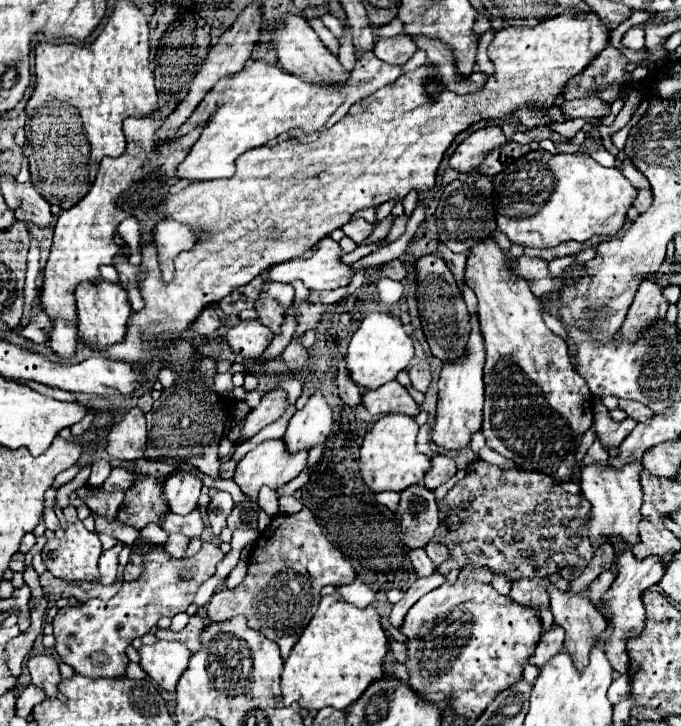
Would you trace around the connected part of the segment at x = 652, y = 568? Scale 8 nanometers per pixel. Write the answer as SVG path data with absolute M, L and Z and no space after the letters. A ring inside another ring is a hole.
M623 551L619 553L617 557L617 579L615 583L611 585L611 589L603 595L603 605L599 607L601 609L601 615L605 615L605 619L609 621L609 625L613 627L613 633L611 633L611 639L605 643L603 651L609 659L609 663L613 665L615 671L619 673L627 673L629 671L629 657L627 657L627 647L625 643L639 635L645 627L645 607L643 607L643 601L641 601L641 593L659 583L661 577L665 575L665 567L661 567L661 563L657 563L657 559L635 559L635 555L631 551Z

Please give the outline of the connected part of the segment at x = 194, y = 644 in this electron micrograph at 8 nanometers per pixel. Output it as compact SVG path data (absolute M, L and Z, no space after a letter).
M193 615L183 631L173 633L173 631L169 631L169 629L163 629L163 631L157 631L155 635L157 635L159 639L165 639L165 641L179 641L179 643L187 645L193 653L197 653L197 651L199 651L201 629L205 629L205 621L203 621L199 615Z

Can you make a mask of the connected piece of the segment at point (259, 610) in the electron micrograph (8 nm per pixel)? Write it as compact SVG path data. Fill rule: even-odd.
M305 507L295 515L277 515L259 535L249 555L249 567L243 583L235 589L217 591L207 605L211 623L223 623L243 615L251 629L277 643L283 661L289 657L301 631L309 625L317 611L321 589L325 585L341 587L355 579L355 571L341 551L327 541L315 515Z

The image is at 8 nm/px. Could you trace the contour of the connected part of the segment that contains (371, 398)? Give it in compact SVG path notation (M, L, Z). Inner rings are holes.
M397 381L385 383L377 391L365 391L363 405L371 415L389 415L389 413L403 413L409 417L419 415L419 405L413 401L409 391L399 385Z

